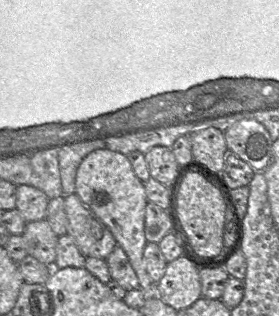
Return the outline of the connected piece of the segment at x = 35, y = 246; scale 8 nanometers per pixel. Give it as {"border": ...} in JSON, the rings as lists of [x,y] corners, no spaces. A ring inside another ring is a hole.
{"border":[[[46,219],[27,222],[22,234],[29,256],[54,267],[59,236],[52,230]]]}

